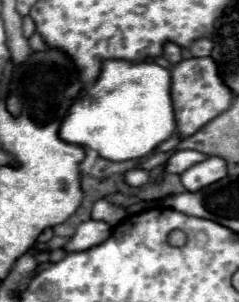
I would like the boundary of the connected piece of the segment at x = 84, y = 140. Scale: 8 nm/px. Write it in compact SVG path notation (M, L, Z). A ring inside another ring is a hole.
M104 60L96 82L84 92L80 92L80 96L72 102L68 114L62 118L58 134L64 142L76 144L84 150L94 150L98 156L112 160L112 162L142 158L176 132L176 118L174 118L174 108L172 108L172 100L168 92L170 92L170 72L166 68L152 64L152 62ZM84 98L94 98L92 108L82 106Z

